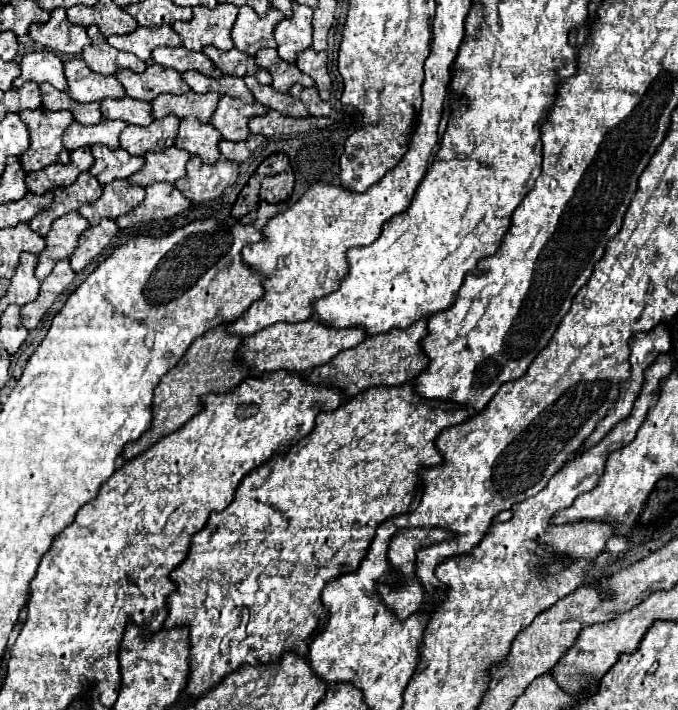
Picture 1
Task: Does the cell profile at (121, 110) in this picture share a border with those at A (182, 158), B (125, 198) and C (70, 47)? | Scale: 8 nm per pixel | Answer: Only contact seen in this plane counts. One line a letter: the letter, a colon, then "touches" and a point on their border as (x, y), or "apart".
A: apart
B: apart
C: apart

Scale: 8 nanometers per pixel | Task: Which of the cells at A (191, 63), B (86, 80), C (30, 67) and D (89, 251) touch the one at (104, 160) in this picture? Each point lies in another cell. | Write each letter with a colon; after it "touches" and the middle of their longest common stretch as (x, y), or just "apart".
A: apart
B: apart
C: apart
D: apart

